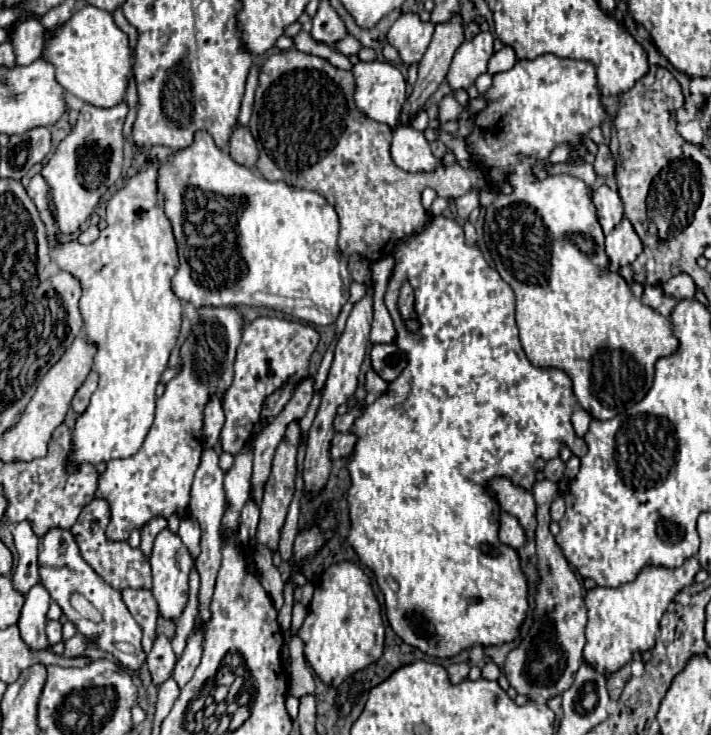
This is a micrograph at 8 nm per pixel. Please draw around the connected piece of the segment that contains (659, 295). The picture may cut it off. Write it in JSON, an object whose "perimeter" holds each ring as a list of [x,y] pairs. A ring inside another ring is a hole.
{"perimeter":[[[655,284],[655,286],[645,286],[645,292],[643,292],[643,298],[641,302],[653,310],[657,310],[661,306],[665,298],[665,292],[663,292],[663,286],[661,284]]]}

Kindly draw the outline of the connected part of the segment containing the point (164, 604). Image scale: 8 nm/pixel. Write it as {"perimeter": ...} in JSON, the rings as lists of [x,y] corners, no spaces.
{"perimeter":[[[165,528],[157,534],[153,542],[153,552],[151,552],[149,562],[153,568],[153,596],[159,604],[159,614],[165,618],[177,620],[187,604],[187,576],[193,564],[191,554],[179,536],[173,534],[169,528]]]}

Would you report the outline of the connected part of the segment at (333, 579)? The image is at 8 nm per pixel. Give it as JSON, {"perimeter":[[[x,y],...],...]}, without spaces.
{"perimeter":[[[335,562],[323,572],[297,636],[305,644],[305,658],[325,684],[341,684],[353,672],[379,660],[385,640],[381,606],[369,578],[357,564]]]}

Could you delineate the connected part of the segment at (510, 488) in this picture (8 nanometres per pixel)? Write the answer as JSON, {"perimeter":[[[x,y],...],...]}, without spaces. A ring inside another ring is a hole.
{"perimeter":[[[495,478],[489,484],[489,488],[495,492],[501,508],[519,520],[521,528],[525,530],[527,540],[533,540],[535,528],[537,528],[533,496],[529,492],[525,492],[523,488],[511,484],[507,478]]]}

